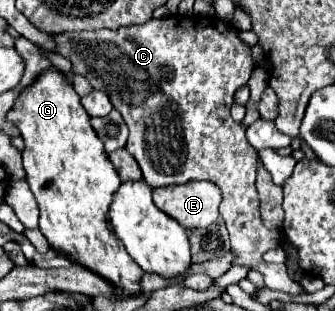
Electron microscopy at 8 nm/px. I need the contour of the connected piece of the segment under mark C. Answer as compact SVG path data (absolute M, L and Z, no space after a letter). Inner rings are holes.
M165 17L165 19L151 19L149 23L145 25L131 25L131 27L121 27L121 29L99 29L99 31L79 31L79 33L63 33L63 35L53 35L57 41L59 41L59 53L67 59L71 59L73 63L73 73L81 73L85 75L93 89L99 89L99 91L105 91L113 103L113 107L123 115L127 127L129 127L129 139L127 139L127 145L125 149L135 157L135 161L139 163L141 171L143 171L143 179L147 181L147 185L151 187L165 187L165 185L183 185L183 183L189 183L189 181L211 181L215 183L219 189L221 189L221 195L223 195L223 201L219 205L219 213L221 217L225 219L225 225L229 229L229 235L231 235L231 249L235 253L235 261L233 265L247 265L259 273L263 273L265 277L265 287L269 289L279 289L279 291L285 291L285 293L291 293L291 295L301 295L303 289L299 287L297 281L293 281L289 275L287 275L287 267L285 263L281 265L271 265L271 263L263 263L263 253L269 251L269 249L275 249L279 247L279 241L277 241L277 233L267 229L261 221L261 215L259 215L259 195L257 195L257 189L255 189L255 177L257 177L257 151L255 147L247 147L247 139L245 139L245 125L243 123L237 123L233 121L229 109L233 105L233 95L239 87L247 85L249 77L251 77L251 71L253 71L253 57L251 57L251 47L245 45L239 35L239 31L229 23L229 21L223 21L219 17L209 17L207 19L199 19L199 17Z

